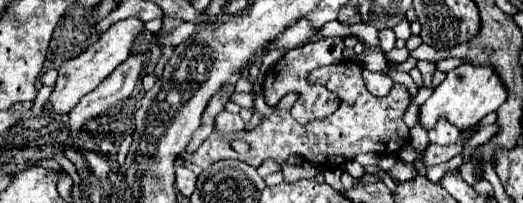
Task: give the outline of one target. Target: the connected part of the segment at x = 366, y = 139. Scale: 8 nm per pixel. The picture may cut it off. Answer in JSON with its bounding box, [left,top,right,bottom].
[180,61,410,169]

